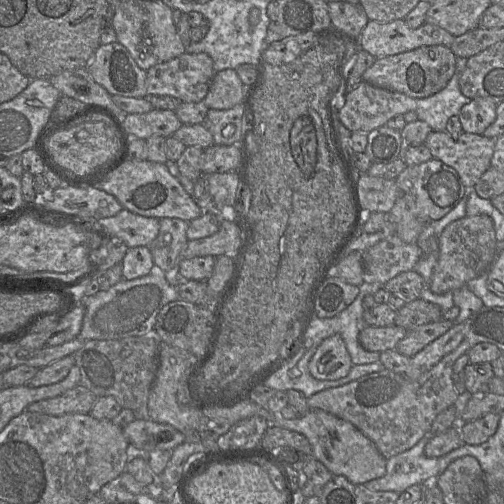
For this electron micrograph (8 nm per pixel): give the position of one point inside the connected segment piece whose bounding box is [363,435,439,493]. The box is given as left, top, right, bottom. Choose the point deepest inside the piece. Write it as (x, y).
(412, 466)

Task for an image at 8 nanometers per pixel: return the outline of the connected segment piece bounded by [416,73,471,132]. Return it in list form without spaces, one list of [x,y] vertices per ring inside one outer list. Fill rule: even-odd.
[[[455,73],[444,89],[416,101],[418,119],[426,122],[433,131],[443,132],[449,118],[458,116],[461,108],[471,99],[461,92],[459,74]]]

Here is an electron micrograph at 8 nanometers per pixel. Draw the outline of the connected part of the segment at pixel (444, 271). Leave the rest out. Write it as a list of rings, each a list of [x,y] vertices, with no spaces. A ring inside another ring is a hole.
[[[480,214],[465,216],[451,222],[443,229],[438,238],[438,249],[439,257],[430,281],[431,291],[435,294],[444,294],[466,286],[470,280],[488,272],[497,254],[497,239],[492,219],[488,215]]]

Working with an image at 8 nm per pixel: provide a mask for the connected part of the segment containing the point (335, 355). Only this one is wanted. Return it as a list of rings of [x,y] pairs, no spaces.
[[[339,334],[324,339],[312,356],[308,368],[317,380],[337,380],[345,377],[353,366],[345,343]]]

